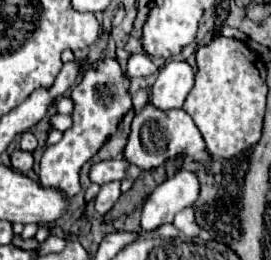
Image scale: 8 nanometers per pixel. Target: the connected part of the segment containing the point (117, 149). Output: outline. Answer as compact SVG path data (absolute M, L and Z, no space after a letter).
M133 110L121 120L121 124L119 124L119 130L117 130L117 134L115 136L111 136L109 140L107 140L107 144L83 166L83 174L87 176L89 174L89 168L93 166L93 164L97 164L99 160L111 160L111 158L117 158L121 152L123 152L123 148L125 148L125 144L127 144L127 136L129 136L129 124L131 124L131 118L133 118Z

